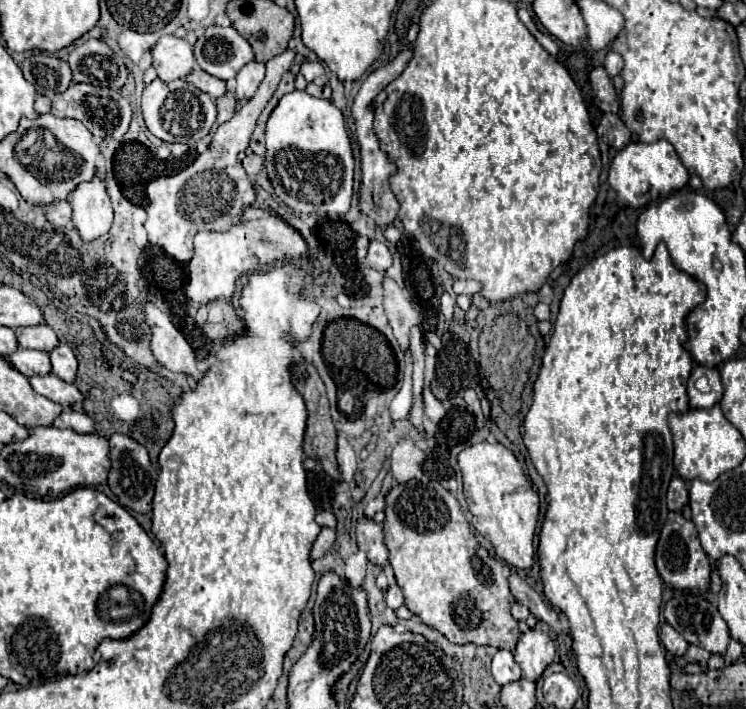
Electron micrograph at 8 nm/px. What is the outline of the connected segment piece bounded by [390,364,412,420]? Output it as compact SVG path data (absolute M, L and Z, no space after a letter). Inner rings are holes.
M410 364L406 366L406 378L402 390L396 394L396 398L390 404L390 416L392 420L408 418L408 412L412 408L412 384L410 384Z

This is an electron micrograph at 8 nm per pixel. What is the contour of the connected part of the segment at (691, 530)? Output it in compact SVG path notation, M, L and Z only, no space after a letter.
M668 512L666 524L662 526L658 544L656 544L656 568L662 580L680 590L694 590L706 594L710 582L710 560L700 546L700 538L692 520L686 520L680 512Z

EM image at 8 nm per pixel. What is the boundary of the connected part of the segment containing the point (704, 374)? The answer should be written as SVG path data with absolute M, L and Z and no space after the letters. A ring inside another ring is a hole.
M694 366L688 380L690 408L710 408L722 400L722 380L718 368Z

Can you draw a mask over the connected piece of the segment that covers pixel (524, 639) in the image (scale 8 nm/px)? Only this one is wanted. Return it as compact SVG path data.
M528 628L526 632L520 634L514 650L514 658L522 668L524 678L538 680L540 674L546 670L546 666L554 660L554 656L556 656L556 648L546 632L538 628Z

